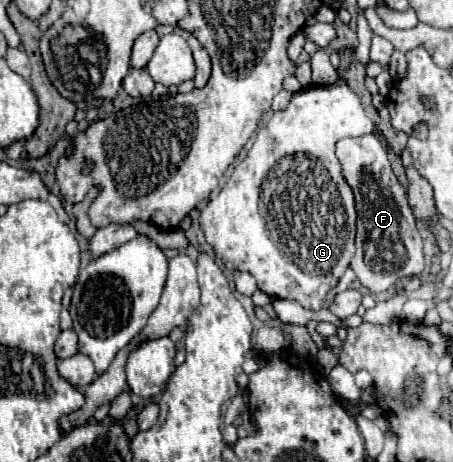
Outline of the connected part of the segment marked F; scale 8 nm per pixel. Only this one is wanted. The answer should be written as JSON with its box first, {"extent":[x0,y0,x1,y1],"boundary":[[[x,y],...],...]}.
{"extent":[336,135,424,291],"boundary":[[[376,135],[338,141],[336,157],[342,163],[342,173],[356,197],[358,231],[352,269],[368,291],[388,291],[400,277],[418,275],[424,269],[422,237],[416,231],[414,215],[406,201],[406,189],[398,183],[388,161],[388,151]]]}

